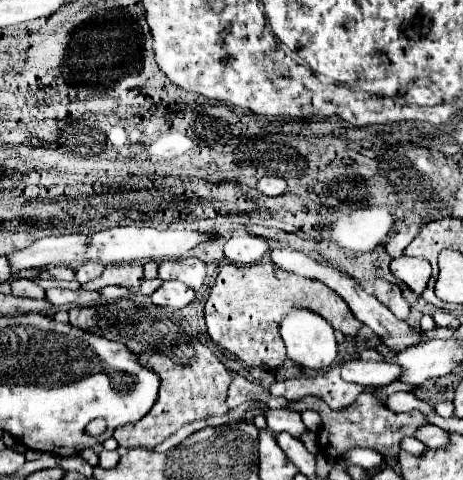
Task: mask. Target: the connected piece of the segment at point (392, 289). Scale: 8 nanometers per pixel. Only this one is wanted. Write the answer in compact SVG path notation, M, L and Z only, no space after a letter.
M373 279L373 295L381 303L385 303L393 311L393 315L397 315L397 319L407 319L409 303L395 283L389 283L385 279Z

